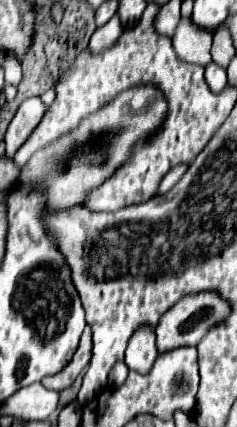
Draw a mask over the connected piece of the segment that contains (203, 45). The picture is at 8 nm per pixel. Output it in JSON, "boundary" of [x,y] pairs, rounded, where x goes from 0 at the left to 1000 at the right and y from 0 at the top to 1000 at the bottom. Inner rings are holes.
{"boundary":[[[764,42],[730,80],[730,112],[764,141],[840,155],[882,150],[882,80],[831,70],[806,42]]]}

